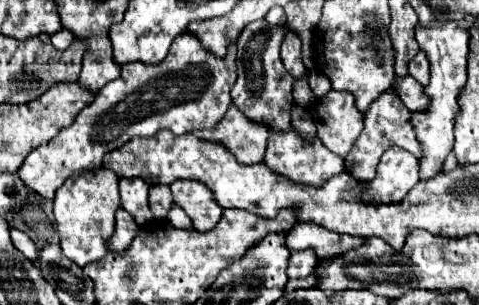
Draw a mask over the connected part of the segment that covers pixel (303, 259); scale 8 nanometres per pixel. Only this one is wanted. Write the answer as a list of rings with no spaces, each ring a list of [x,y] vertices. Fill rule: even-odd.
[[[295,251],[289,257],[289,267],[287,267],[287,275],[289,279],[299,279],[299,277],[307,277],[311,275],[311,271],[315,269],[317,261],[315,261],[315,251]]]

